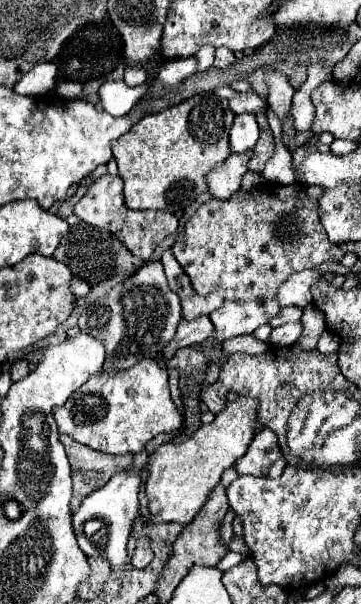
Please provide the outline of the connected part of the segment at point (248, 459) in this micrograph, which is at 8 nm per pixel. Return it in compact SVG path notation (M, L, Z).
M263 428L251 440L249 450L245 452L245 456L241 456L235 462L235 468L237 468L239 474L269 476L269 478L277 478L283 472L285 466L287 466L287 460L281 454L277 438L267 428Z

